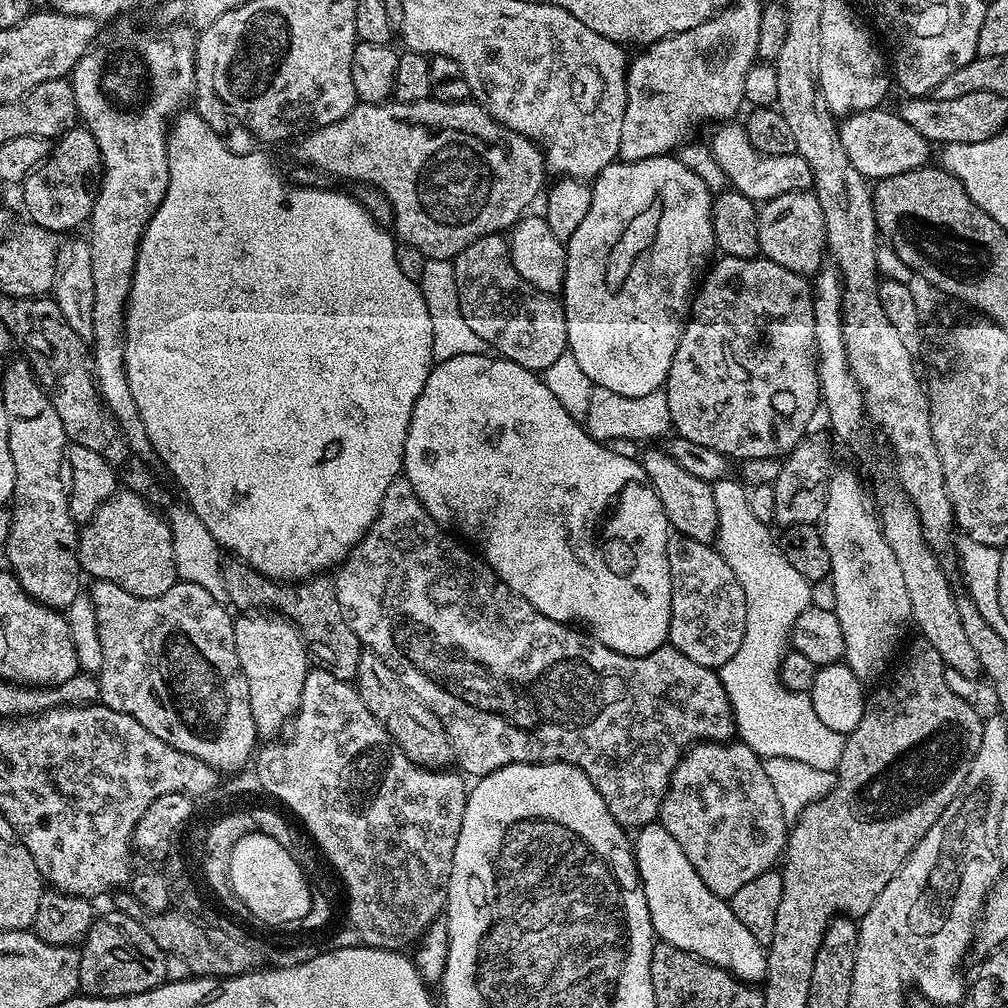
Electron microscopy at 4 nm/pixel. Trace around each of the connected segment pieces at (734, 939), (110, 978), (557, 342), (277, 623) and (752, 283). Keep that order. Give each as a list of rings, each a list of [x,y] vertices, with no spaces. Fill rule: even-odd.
[[[658,822],[650,823],[645,828],[639,829],[634,836],[634,855],[636,857],[636,870],[640,874],[640,884],[644,887],[644,893],[646,894],[646,906],[650,910],[653,933],[663,943],[670,946],[678,946],[678,950],[686,950],[690,955],[698,957],[699,960],[718,966],[722,970],[729,972],[731,976],[735,976],[737,980],[743,980],[746,984],[759,985],[764,977],[768,975],[768,954],[765,945],[760,944],[758,938],[754,938],[754,934],[750,934],[750,930],[746,930],[746,926],[742,926],[742,922],[738,922],[738,918],[734,918],[734,910],[731,903],[723,896],[715,896],[706,886],[706,882],[702,882],[702,878],[698,878],[694,866],[690,866],[686,854],[682,854],[682,846],[678,846],[678,842],[674,842],[674,838],[670,838],[668,831]]]
[[[109,910],[105,916],[97,915],[92,921],[87,936],[79,945],[80,949],[80,992],[88,998],[131,998],[134,994],[154,992],[158,985],[168,980],[166,962],[168,956],[150,938],[148,931],[139,920],[130,918],[124,912]]]
[[[503,235],[483,236],[470,242],[466,250],[454,257],[452,265],[454,278],[458,282],[458,306],[462,310],[462,318],[466,318],[466,326],[470,326],[470,330],[474,330],[474,334],[478,334],[478,338],[482,338],[497,357],[518,362],[518,366],[542,374],[546,366],[552,365],[568,351],[563,303],[556,296],[548,300],[553,293],[538,290],[530,282],[526,282],[526,278],[522,278],[518,270],[514,270],[508,253],[508,241]]]
[[[252,610],[235,617],[234,646],[238,650],[238,662],[248,679],[256,735],[260,738],[279,737],[296,715],[302,698],[302,686],[310,671],[310,657],[304,639],[300,637],[300,629],[279,614]]]
[[[721,255],[719,259],[707,269],[706,275],[699,281],[698,291],[690,304],[690,319],[685,323],[684,332],[678,342],[678,350],[670,362],[668,378],[662,389],[669,400],[671,427],[674,429],[675,435],[690,438],[690,442],[698,442],[698,446],[706,446],[710,450],[721,452],[733,461],[767,460],[772,462],[777,458],[784,458],[789,452],[795,450],[796,444],[809,431],[808,423],[811,422],[816,407],[819,409],[822,404],[816,335],[814,334],[816,323],[812,309],[814,288],[805,277],[799,276],[794,270],[786,270],[786,266],[778,266],[778,262],[763,259],[759,255],[750,258]],[[696,344],[700,344],[700,352],[696,352],[696,356],[692,356],[692,360],[684,360],[684,352],[688,352],[688,348],[696,348]],[[748,360],[776,360],[777,364],[764,364],[764,376],[760,376],[760,380],[748,380]]]

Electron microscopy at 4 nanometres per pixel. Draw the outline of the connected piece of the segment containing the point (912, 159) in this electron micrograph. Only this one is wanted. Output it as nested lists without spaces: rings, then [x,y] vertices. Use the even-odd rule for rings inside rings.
[[[871,108],[869,111],[851,113],[843,119],[838,128],[840,145],[854,164],[854,168],[868,180],[884,179],[906,173],[911,169],[925,167],[929,163],[931,143],[919,134],[918,130],[902,121],[897,113],[886,111],[886,108]]]

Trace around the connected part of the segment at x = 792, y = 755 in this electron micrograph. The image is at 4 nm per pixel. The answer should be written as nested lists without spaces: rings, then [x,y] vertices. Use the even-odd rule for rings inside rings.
[[[732,479],[715,481],[712,484],[712,493],[718,512],[714,547],[726,566],[734,570],[734,578],[738,578],[738,586],[742,586],[742,594],[746,598],[746,622],[742,642],[738,650],[734,650],[734,656],[718,669],[722,686],[730,698],[732,716],[736,720],[736,736],[739,743],[750,746],[750,750],[754,750],[761,758],[794,759],[795,762],[816,768],[818,772],[833,771],[842,758],[846,736],[835,733],[818,720],[810,696],[804,700],[808,692],[795,692],[780,681],[780,663],[784,661],[790,648],[792,623],[802,610],[812,604],[813,585],[802,574],[798,574],[798,570],[794,570],[790,562],[786,562],[777,537],[775,540],[771,530],[756,517],[751,502],[747,500],[748,492],[743,488],[745,485],[739,479]]]

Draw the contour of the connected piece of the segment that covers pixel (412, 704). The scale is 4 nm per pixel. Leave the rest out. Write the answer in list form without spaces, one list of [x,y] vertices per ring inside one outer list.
[[[361,651],[354,687],[362,702],[366,702],[366,710],[378,718],[378,722],[392,735],[392,741],[404,751],[410,762],[437,770],[453,763],[452,749],[448,746],[448,735],[442,722],[401,682],[400,675],[386,666],[382,658],[378,658],[378,654]]]

